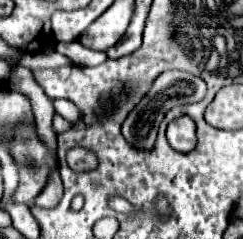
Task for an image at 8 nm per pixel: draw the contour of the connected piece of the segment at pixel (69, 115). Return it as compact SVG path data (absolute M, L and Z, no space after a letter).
M55 99L53 107L55 107L55 113L61 115L63 119L67 119L71 123L79 121L79 110L71 101L67 101L67 99Z

